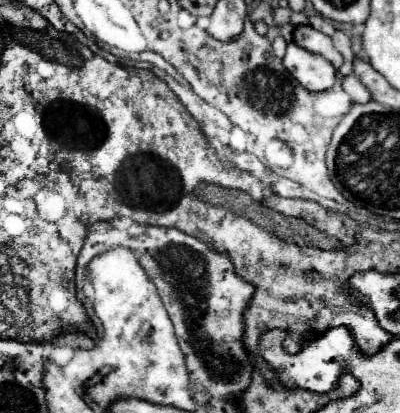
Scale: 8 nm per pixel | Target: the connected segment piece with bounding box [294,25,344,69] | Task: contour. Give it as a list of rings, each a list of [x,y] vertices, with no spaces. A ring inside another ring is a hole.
[[[300,25],[294,29],[294,43],[312,51],[312,53],[318,53],[322,57],[326,57],[336,69],[342,65],[342,55],[334,49],[332,45],[332,39],[316,29],[312,29],[310,25]]]

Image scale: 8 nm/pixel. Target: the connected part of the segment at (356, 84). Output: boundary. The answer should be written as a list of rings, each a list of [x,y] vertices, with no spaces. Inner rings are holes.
[[[354,75],[344,77],[344,81],[342,81],[342,89],[350,95],[350,99],[352,99],[354,103],[366,103],[366,101],[370,101],[370,93],[368,93],[368,89],[366,89]]]

